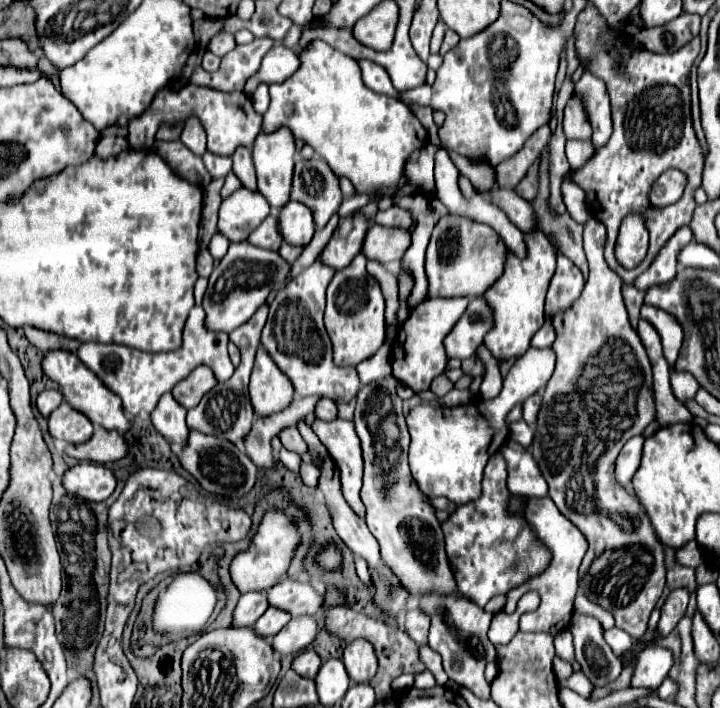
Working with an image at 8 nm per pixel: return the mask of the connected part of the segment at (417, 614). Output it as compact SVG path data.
M415 606L407 612L405 626L407 626L407 632L409 632L411 640L415 640L419 646L427 644L427 634L429 634L429 626L431 626L429 614L425 614L419 606Z

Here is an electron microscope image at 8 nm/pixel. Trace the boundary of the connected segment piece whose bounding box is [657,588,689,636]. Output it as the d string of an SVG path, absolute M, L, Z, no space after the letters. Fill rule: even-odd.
M677 588L669 594L669 598L665 600L663 608L661 608L661 620L659 620L659 630L661 634L669 634L677 622L683 618L685 610L687 610L687 602L689 602L689 592L683 588Z

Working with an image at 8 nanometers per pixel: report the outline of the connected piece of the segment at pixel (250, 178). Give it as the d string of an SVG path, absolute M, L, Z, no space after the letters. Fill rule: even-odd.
M237 148L237 152L233 154L233 174L241 180L243 188L247 190L257 190L257 182L255 182L255 168L253 168L253 160L251 160L251 152L247 148Z

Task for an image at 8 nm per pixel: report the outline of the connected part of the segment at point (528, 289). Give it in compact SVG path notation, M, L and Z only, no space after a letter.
M535 232L535 236L525 236L527 242L527 258L521 260L515 254L507 256L505 272L501 280L491 286L485 296L495 304L495 328L487 334L485 346L497 360L509 360L511 356L521 356L527 352L529 342L533 334L543 326L545 314L543 314L543 304L545 304L545 294L549 288L549 282L555 274L555 250L547 236L543 232Z

